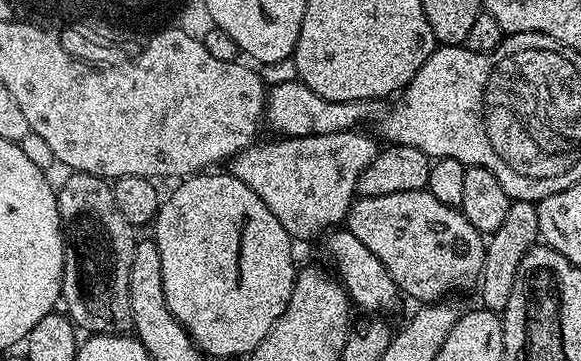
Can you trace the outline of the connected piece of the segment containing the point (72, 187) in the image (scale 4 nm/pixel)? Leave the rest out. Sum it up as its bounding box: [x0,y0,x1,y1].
[56,171,138,335]

